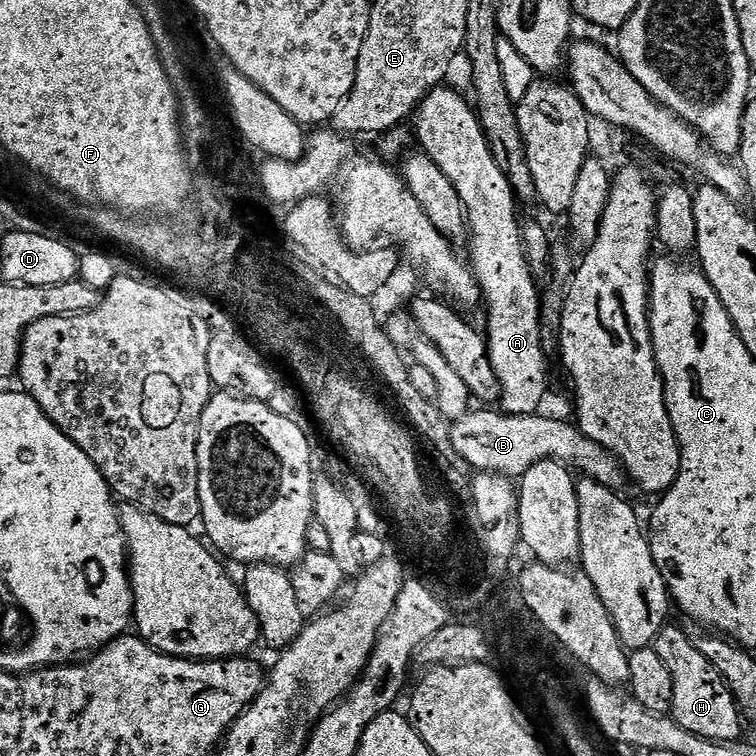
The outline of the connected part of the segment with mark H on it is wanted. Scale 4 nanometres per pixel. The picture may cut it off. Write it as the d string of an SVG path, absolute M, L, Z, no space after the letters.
M669 622L658 634L655 650L658 658L670 666L670 678L674 678L674 702L670 715L691 733L711 740L740 740L740 716L742 709L736 697L726 686L722 674L703 656L698 646L690 642L687 631L675 628Z

